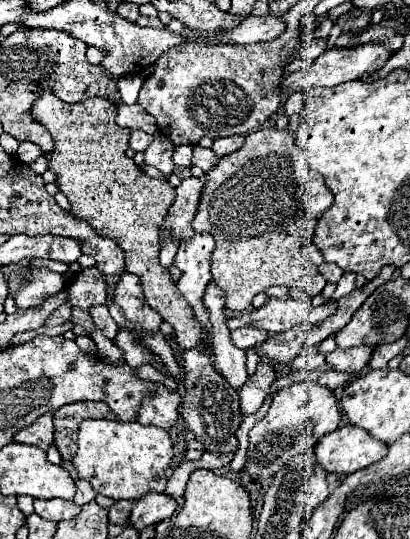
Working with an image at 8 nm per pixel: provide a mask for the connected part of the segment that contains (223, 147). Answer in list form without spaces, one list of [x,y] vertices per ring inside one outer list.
[[[228,136],[228,138],[216,138],[214,140],[214,144],[212,144],[212,150],[214,150],[214,154],[216,156],[226,156],[226,154],[230,154],[230,152],[234,152],[234,150],[238,150],[240,146],[242,146],[242,142],[244,142],[244,138],[242,136]]]

